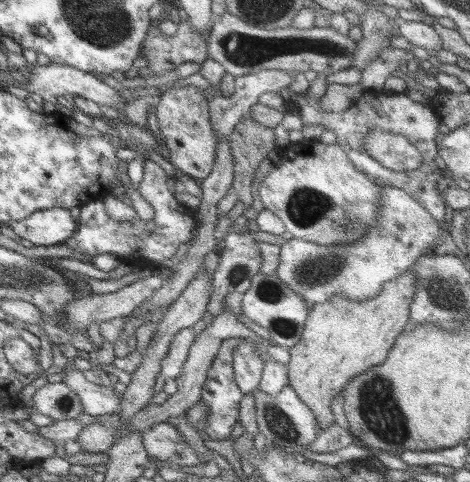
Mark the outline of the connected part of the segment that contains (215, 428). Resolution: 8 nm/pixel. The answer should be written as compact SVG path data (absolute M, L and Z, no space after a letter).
M229 338L221 343L217 356L213 359L212 367L208 370L205 384L203 385L201 396L205 404L209 406L209 415L205 432L213 440L223 440L229 438L234 424L238 421L241 399L244 394L240 391L234 379L232 352L238 346L241 338Z

